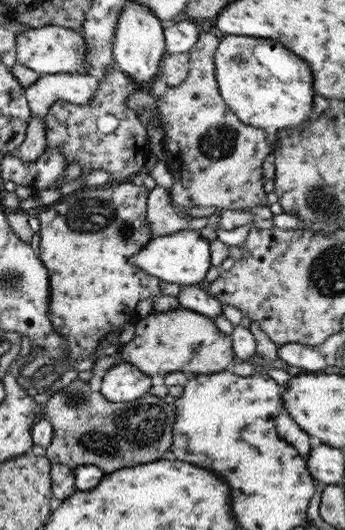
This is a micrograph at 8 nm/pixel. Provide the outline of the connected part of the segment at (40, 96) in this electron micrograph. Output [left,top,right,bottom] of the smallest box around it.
[24,73,98,120]

